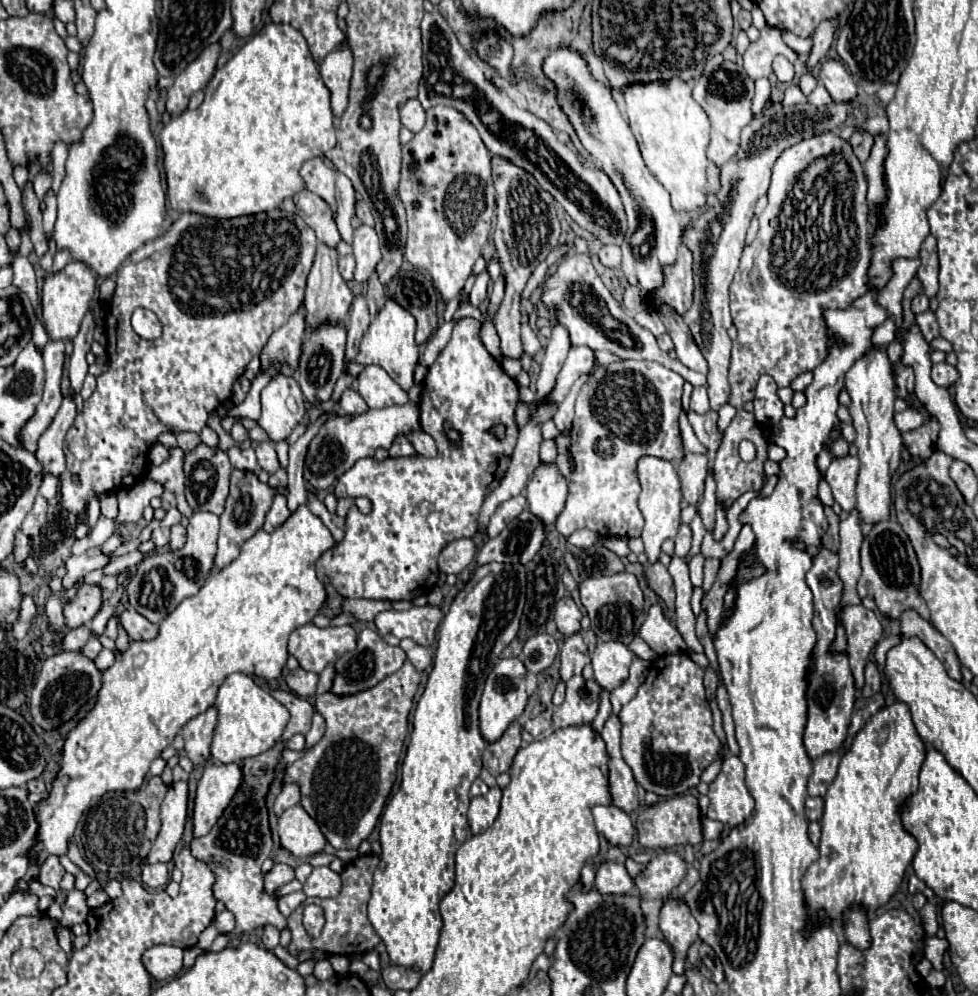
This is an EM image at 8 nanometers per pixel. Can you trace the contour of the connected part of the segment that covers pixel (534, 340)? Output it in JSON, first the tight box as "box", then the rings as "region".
{"box":[522,322,540,356],"region":[[[522,322],[522,344],[524,344],[524,352],[528,356],[534,356],[540,350],[540,340],[538,336],[532,332],[532,328],[528,324]]]}

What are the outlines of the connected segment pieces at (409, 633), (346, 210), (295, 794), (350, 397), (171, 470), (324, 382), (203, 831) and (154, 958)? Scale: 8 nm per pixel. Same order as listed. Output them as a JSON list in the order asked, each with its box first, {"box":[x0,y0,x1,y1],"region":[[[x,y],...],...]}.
[{"box":[374,606,442,646],"region":[[[438,606],[410,608],[404,612],[386,610],[374,620],[380,634],[394,634],[396,638],[412,638],[420,646],[432,646],[436,642],[436,630],[442,620],[442,610]]]},{"box":[336,172,354,244],"region":[[[338,172],[338,178],[336,178],[336,198],[338,198],[336,226],[338,226],[342,240],[346,240],[350,244],[352,242],[350,218],[354,216],[354,186],[352,186],[350,178],[344,176],[342,172]]]},{"box":[274,784,300,816],"region":[[[286,784],[286,786],[282,788],[282,792],[276,796],[276,802],[274,802],[274,814],[280,816],[286,808],[296,806],[298,802],[300,802],[300,790],[298,790],[298,786]]]},{"box":[338,388,368,414],"region":[[[352,388],[344,390],[344,394],[342,394],[342,398],[340,398],[338,404],[340,404],[342,412],[346,412],[346,414],[362,414],[362,412],[368,410],[368,406],[362,400],[362,396],[356,390],[352,390]]]},{"box":[150,448,192,516],"region":[[[170,448],[170,458],[160,464],[160,468],[152,468],[150,470],[150,480],[162,484],[166,490],[172,490],[176,500],[178,500],[178,510],[184,516],[192,516],[192,508],[186,502],[184,496],[184,470],[182,470],[182,458],[184,458],[184,450],[182,448]]]},{"box":[298,326,346,404],"region":[[[338,326],[338,330],[318,330],[318,334],[306,334],[300,358],[298,384],[308,402],[312,404],[326,402],[332,396],[334,384],[344,372],[344,344],[346,344],[344,326]]]},{"box":[194,764,242,836],"region":[[[208,764],[196,790],[194,836],[206,836],[242,784],[240,764]]]},{"box":[142,946,184,980],"region":[[[152,946],[144,952],[142,960],[156,980],[168,980],[182,970],[184,950],[178,946]]]}]

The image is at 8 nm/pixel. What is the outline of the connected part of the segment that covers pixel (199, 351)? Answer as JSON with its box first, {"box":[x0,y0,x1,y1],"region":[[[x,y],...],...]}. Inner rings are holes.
{"box":[60,208,316,520],"region":[[[276,208],[276,210],[270,210],[266,214],[250,214],[250,216],[240,216],[240,218],[206,218],[202,214],[194,214],[194,212],[182,212],[180,218],[168,228],[166,234],[162,234],[160,238],[156,238],[154,242],[148,242],[146,246],[142,246],[138,252],[130,254],[130,258],[126,258],[126,262],[122,262],[120,270],[116,272],[116,290],[114,290],[114,296],[110,300],[110,310],[108,310],[108,316],[106,316],[106,338],[108,338],[108,346],[106,346],[106,352],[108,352],[108,370],[104,374],[98,376],[98,384],[96,384],[96,390],[94,394],[84,400],[84,408],[82,412],[78,412],[76,416],[76,422],[72,424],[72,428],[68,430],[66,434],[66,446],[72,438],[76,436],[82,436],[88,440],[90,448],[92,448],[92,456],[84,462],[78,462],[72,452],[66,448],[66,466],[68,470],[60,476],[60,508],[62,510],[68,510],[72,514],[76,514],[80,520],[84,516],[84,512],[88,510],[88,502],[96,496],[100,498],[102,494],[106,492],[116,492],[116,490],[122,490],[126,486],[132,486],[132,484],[138,484],[142,482],[146,476],[148,476],[148,468],[146,468],[146,454],[150,450],[150,446],[156,442],[156,438],[162,434],[162,432],[172,432],[172,434],[180,434],[180,432],[200,432],[204,426],[206,426],[206,420],[210,416],[210,412],[214,412],[222,402],[226,402],[232,394],[232,386],[234,382],[242,376],[244,368],[248,366],[248,362],[252,360],[252,356],[260,354],[264,344],[268,342],[270,334],[274,330],[278,330],[280,326],[284,326],[290,318],[290,314],[294,314],[300,304],[302,304],[302,298],[304,298],[304,288],[306,288],[306,274],[310,272],[310,266],[314,262],[314,252],[316,252],[316,234],[314,230],[310,230],[310,226],[306,226],[306,222],[298,216],[298,214],[290,214],[282,208]],[[136,308],[148,308],[152,310],[158,320],[162,322],[162,336],[156,338],[156,340],[144,340],[140,338],[138,334],[134,334],[132,330],[132,324],[130,324],[130,318],[132,318],[132,312]],[[72,474],[78,474],[80,482],[78,484],[72,484]]]}

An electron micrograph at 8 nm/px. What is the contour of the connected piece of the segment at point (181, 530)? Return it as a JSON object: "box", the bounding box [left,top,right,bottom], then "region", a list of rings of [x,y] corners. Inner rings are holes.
{"box":[170,524,186,550],"region":[[[176,524],[170,528],[172,530],[172,536],[170,536],[170,548],[172,550],[180,550],[184,544],[186,544],[186,528]]]}

